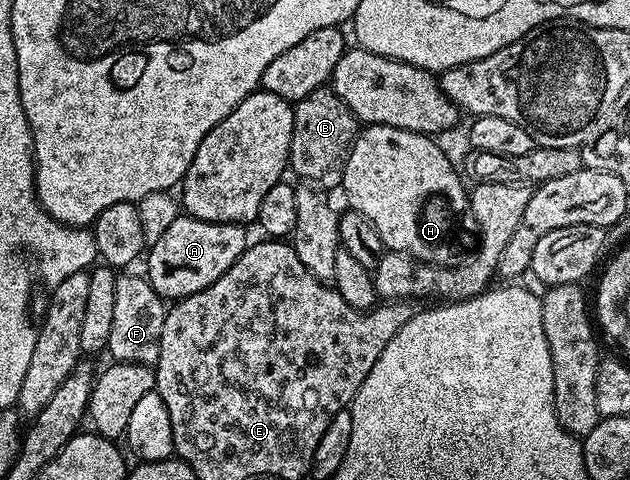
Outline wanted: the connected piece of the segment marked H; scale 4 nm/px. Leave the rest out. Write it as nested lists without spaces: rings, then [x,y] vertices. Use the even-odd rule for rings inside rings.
[[[366,125],[353,139],[348,155],[345,159],[345,171],[341,177],[340,189],[345,190],[345,198],[349,201],[348,205],[367,216],[371,224],[375,224],[375,232],[379,232],[379,240],[383,240],[386,251],[395,254],[410,254],[416,258],[418,263],[430,266],[457,266],[466,257],[467,252],[472,251],[479,241],[479,231],[477,222],[473,218],[473,212],[469,208],[469,190],[461,183],[459,175],[453,171],[453,162],[441,151],[440,141],[434,140],[428,134],[416,134],[407,132],[403,128],[391,128],[390,126],[370,126]]]

